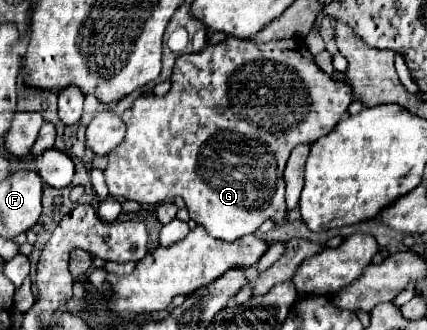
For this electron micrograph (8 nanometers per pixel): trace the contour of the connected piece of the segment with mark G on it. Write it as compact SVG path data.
M226 37L218 45L208 45L202 53L180 55L176 59L174 73L172 73L170 81L172 81L172 87L170 87L170 91L166 95L162 95L162 97L158 97L158 95L140 95L134 101L132 109L124 111L122 119L126 123L126 137L118 147L114 147L108 153L108 167L104 169L110 195L140 201L140 203L150 205L150 207L154 207L158 203L164 203L164 201L170 201L170 199L180 195L186 201L186 207L190 211L190 219L200 223L200 225L204 225L210 231L210 235L214 235L216 239L226 239L226 241L234 241L234 239L238 239L242 235L254 233L266 219L274 219L276 223L284 223L284 219L286 219L286 203L284 203L284 175L282 173L284 173L284 165L286 165L286 159L288 159L290 151L300 143L310 145L318 137L322 137L328 131L332 131L338 125L338 121L342 119L342 115L346 115L348 105L354 99L350 85L346 81L334 81L330 75L326 75L316 65L314 55L308 51L308 47L302 41L278 41L278 43L268 43L268 45L260 47L254 41Z

